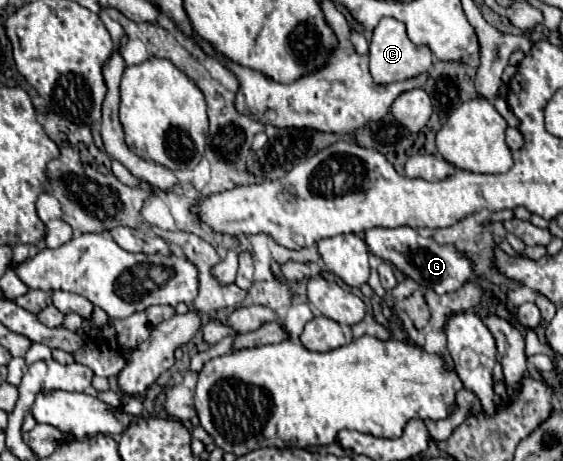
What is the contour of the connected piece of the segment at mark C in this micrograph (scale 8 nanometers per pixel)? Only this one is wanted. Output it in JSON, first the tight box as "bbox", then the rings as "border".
{"bbox":[369,17,433,85],"border":[[[385,17],[379,21],[379,25],[373,31],[373,39],[369,43],[369,71],[379,85],[395,83],[395,81],[405,81],[411,77],[417,77],[433,65],[433,53],[425,45],[415,45],[407,33],[401,21]]]}

